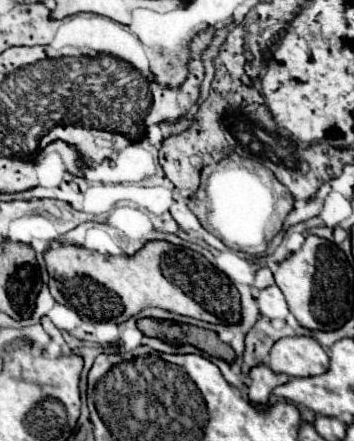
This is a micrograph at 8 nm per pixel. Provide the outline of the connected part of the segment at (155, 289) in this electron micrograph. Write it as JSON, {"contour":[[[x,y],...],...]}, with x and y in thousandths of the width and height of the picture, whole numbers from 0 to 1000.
{"contour":[[[418,546],[373,583],[288,578],[243,560],[169,556],[136,565],[124,592],[141,619],[136,655],[147,673],[266,728],[305,723],[345,732],[418,692],[588,732],[644,737],[678,728],[678,669],[667,651],[655,660],[650,633],[576,578],[475,546]]]}

